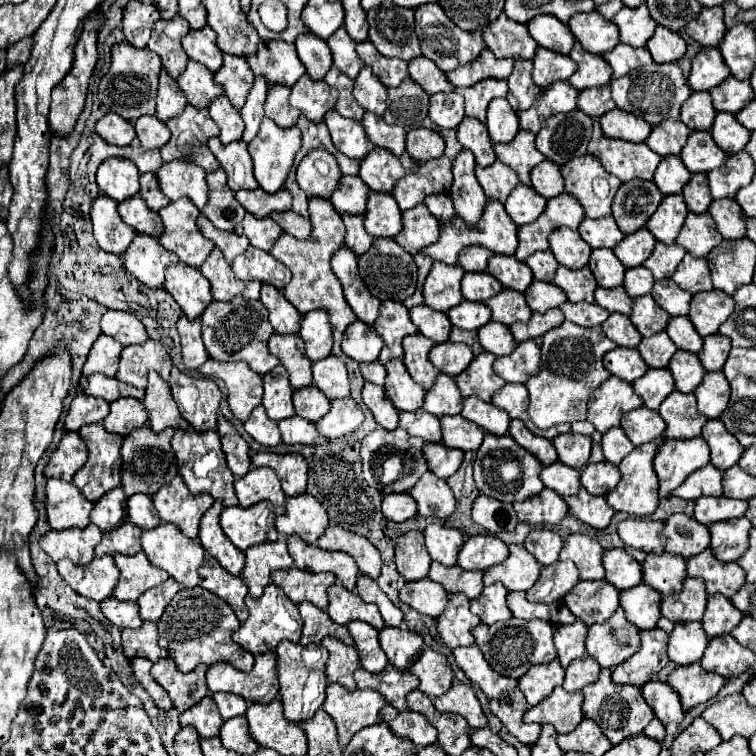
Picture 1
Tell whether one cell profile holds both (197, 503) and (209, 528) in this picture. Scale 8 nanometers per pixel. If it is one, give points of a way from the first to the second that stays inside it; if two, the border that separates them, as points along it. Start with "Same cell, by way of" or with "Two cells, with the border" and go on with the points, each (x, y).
Two cells, with the border (198, 539), (199, 524), (201, 518), (205, 515), (205, 512), (207, 512), (207, 510), (209, 510), (209, 508), (213, 505), (214, 501)

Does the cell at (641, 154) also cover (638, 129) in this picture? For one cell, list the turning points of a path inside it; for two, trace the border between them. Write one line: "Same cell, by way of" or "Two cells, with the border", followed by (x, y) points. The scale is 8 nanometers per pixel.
Two cells, with the border (599, 119), (601, 130), (605, 136), (626, 140), (627, 142), (646, 143)

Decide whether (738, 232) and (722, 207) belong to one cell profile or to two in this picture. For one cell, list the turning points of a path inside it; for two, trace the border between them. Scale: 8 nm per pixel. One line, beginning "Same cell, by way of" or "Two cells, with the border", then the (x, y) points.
Same cell, by way of (732, 219)

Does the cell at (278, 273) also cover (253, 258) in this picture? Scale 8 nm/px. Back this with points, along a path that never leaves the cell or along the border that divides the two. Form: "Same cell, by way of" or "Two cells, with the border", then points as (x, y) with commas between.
Same cell, by way of (262, 274)

